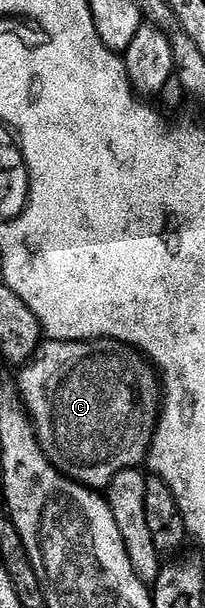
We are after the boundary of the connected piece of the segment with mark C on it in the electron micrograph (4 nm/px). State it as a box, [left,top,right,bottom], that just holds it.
[18,340,146,487]

